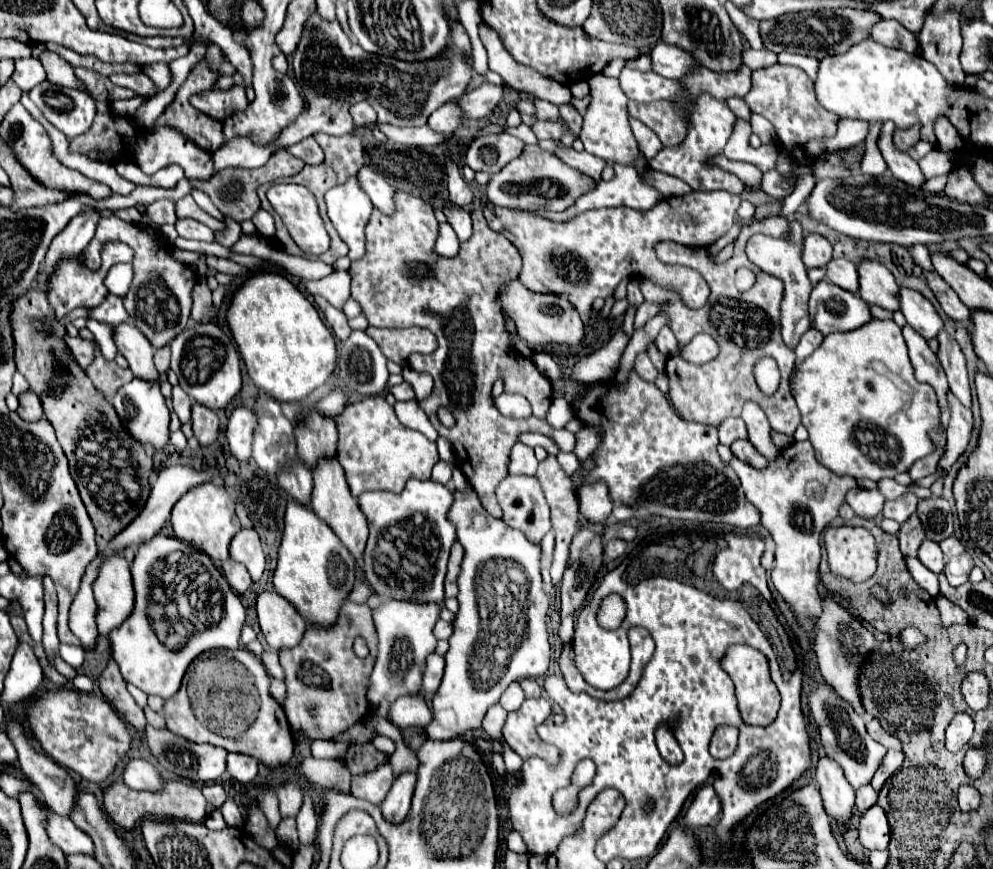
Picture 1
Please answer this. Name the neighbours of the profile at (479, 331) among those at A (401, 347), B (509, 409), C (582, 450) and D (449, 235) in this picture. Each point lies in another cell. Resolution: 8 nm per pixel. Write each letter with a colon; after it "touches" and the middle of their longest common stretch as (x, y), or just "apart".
A: touches (411, 326)
B: touches (514, 418)
C: touches (574, 443)
D: touches (439, 253)

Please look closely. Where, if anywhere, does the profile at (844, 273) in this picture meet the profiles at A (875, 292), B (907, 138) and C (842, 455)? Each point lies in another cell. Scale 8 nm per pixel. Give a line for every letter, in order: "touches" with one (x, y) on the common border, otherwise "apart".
A: touches (858, 278)
B: apart
C: apart

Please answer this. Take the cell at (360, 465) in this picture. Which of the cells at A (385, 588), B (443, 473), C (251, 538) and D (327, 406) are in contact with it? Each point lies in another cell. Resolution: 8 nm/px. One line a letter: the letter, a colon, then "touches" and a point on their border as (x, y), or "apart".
A: touches (393, 492)
B: touches (432, 469)
C: apart
D: touches (343, 409)

